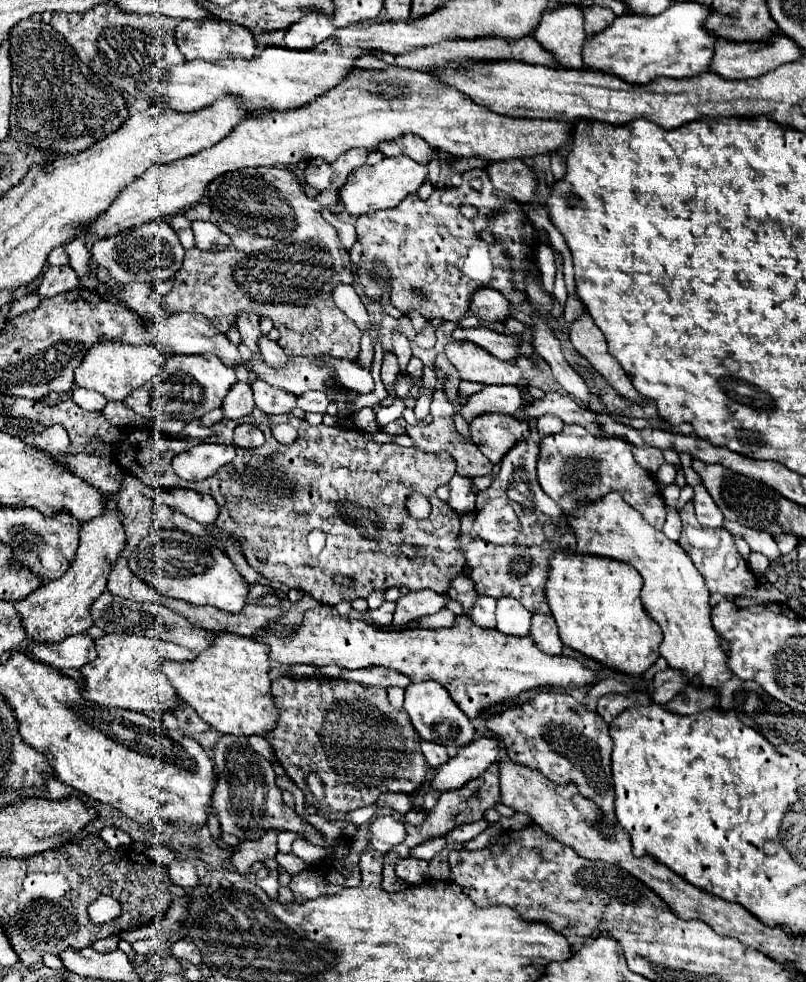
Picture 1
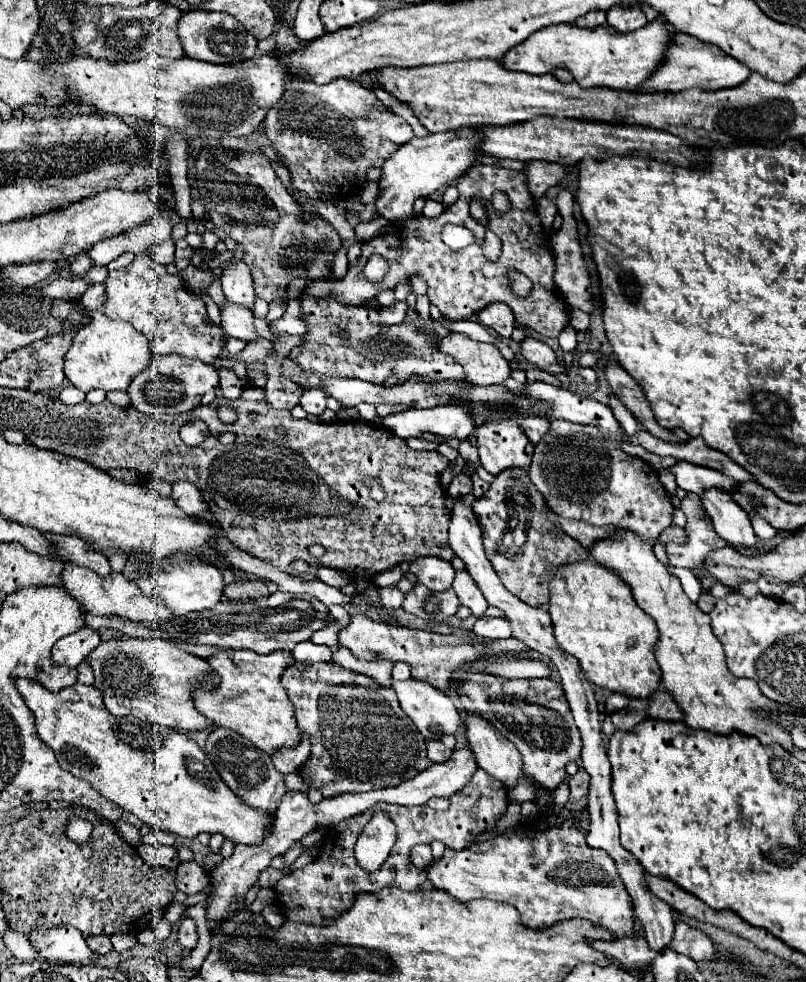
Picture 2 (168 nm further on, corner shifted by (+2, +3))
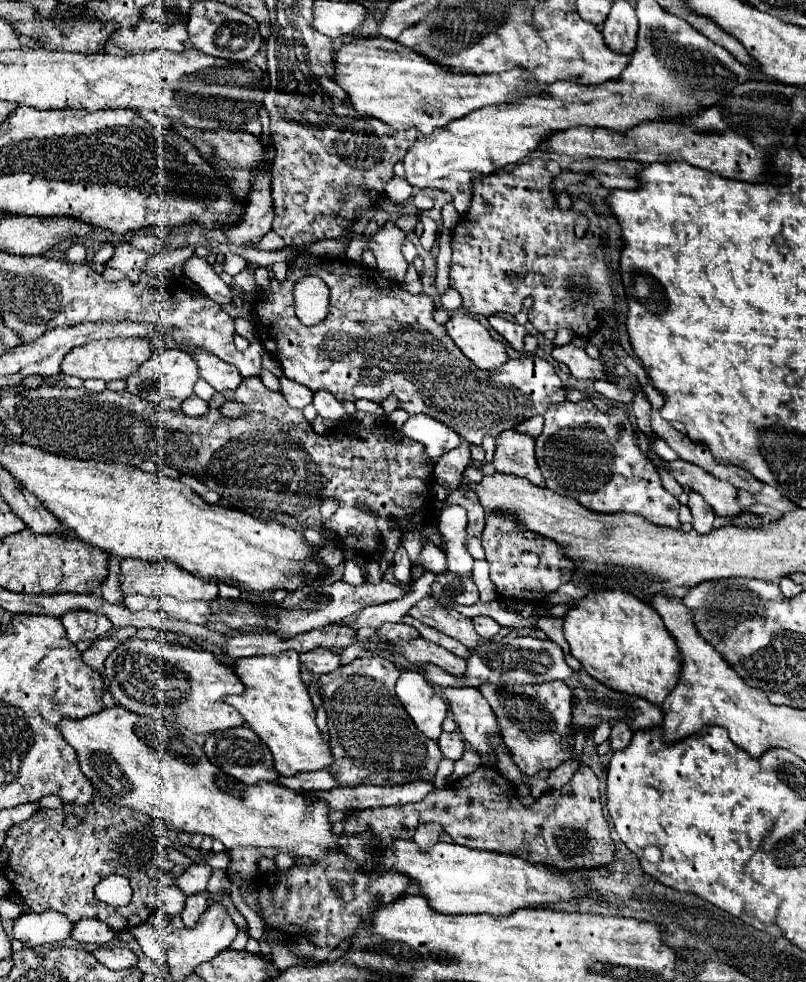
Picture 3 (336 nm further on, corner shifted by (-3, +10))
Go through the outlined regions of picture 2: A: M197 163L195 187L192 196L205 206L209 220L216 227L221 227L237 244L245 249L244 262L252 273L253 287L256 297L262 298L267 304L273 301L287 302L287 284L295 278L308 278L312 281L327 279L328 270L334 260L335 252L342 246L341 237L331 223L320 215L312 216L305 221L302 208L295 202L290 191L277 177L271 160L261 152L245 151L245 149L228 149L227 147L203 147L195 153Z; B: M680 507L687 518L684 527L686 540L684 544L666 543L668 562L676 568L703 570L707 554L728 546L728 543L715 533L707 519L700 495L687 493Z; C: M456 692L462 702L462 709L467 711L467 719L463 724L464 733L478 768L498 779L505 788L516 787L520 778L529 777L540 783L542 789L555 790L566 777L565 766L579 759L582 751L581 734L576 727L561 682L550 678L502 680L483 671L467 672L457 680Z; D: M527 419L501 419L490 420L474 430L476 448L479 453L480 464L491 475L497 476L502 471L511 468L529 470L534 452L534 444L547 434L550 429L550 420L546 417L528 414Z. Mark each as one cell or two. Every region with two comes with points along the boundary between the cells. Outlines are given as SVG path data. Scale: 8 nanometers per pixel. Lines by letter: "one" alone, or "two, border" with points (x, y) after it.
A: one
B: one
C: two, border (467, 712), (470, 711), (485, 718), (516, 748), (520, 754), (521, 770), (526, 776)
D: two, border (519, 419), (520, 429), (533, 444)

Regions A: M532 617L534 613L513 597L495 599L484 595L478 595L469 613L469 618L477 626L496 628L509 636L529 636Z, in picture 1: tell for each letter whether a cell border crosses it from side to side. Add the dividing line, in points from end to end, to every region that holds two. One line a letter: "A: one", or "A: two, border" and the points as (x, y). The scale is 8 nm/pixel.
A: two, border (498, 599), (495, 607), (496, 627)

